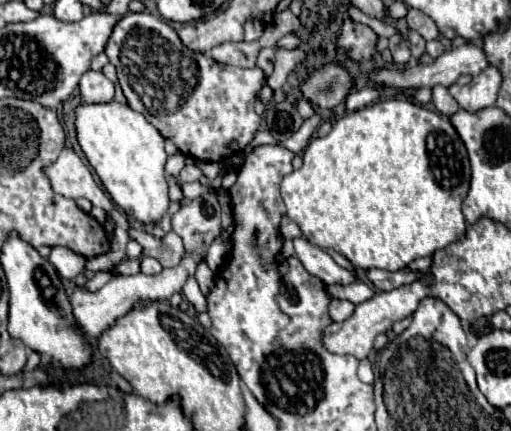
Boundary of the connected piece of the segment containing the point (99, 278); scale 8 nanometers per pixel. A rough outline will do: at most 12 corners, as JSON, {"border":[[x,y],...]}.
{"border":[[98,271],[86,289],[94,291],[106,285],[112,277],[120,275],[114,271]]}

